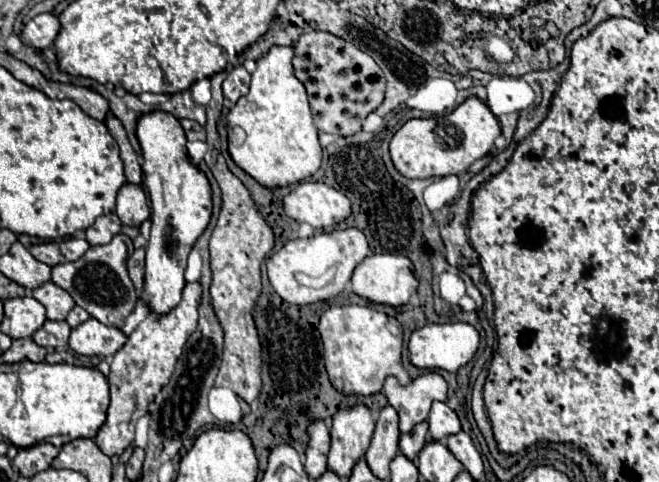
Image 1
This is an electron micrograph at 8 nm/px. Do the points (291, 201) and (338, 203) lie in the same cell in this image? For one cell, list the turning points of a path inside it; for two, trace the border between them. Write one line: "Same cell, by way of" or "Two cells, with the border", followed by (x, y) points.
Same cell, by way of (315, 212), (341, 206)

